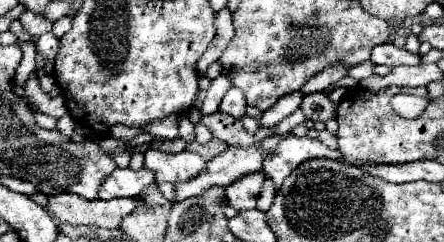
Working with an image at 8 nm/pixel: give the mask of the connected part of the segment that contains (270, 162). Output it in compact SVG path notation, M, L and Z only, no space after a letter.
M288 133L278 143L276 151L266 157L262 171L274 179L276 189L278 189L281 187L282 181L294 171L294 167L298 167L302 161L306 161L310 157L330 157L330 159L342 161L342 155L338 151L326 149L318 139L296 137L296 135Z

